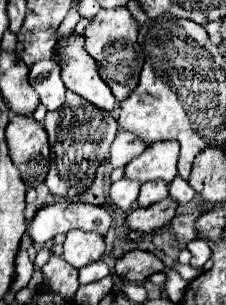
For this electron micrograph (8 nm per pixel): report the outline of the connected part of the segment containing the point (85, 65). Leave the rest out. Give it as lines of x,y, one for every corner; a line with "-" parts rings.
84,34
64,36
66,46
56,46
56,62
62,68
62,80
68,90
90,100
98,108
112,110
116,100
98,74
98,62
86,52

